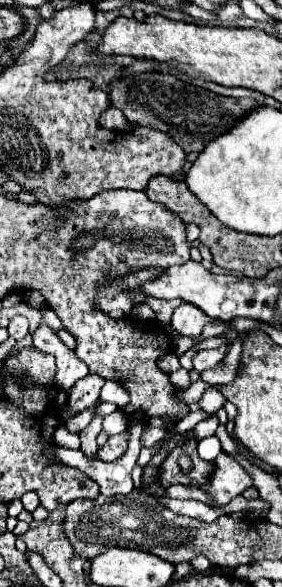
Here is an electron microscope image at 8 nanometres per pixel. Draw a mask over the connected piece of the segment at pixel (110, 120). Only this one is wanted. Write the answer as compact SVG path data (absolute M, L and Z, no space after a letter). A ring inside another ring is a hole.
M110 107L108 111L102 113L100 117L100 125L112 131L132 131L132 123L122 115L122 111L118 111L116 107Z

